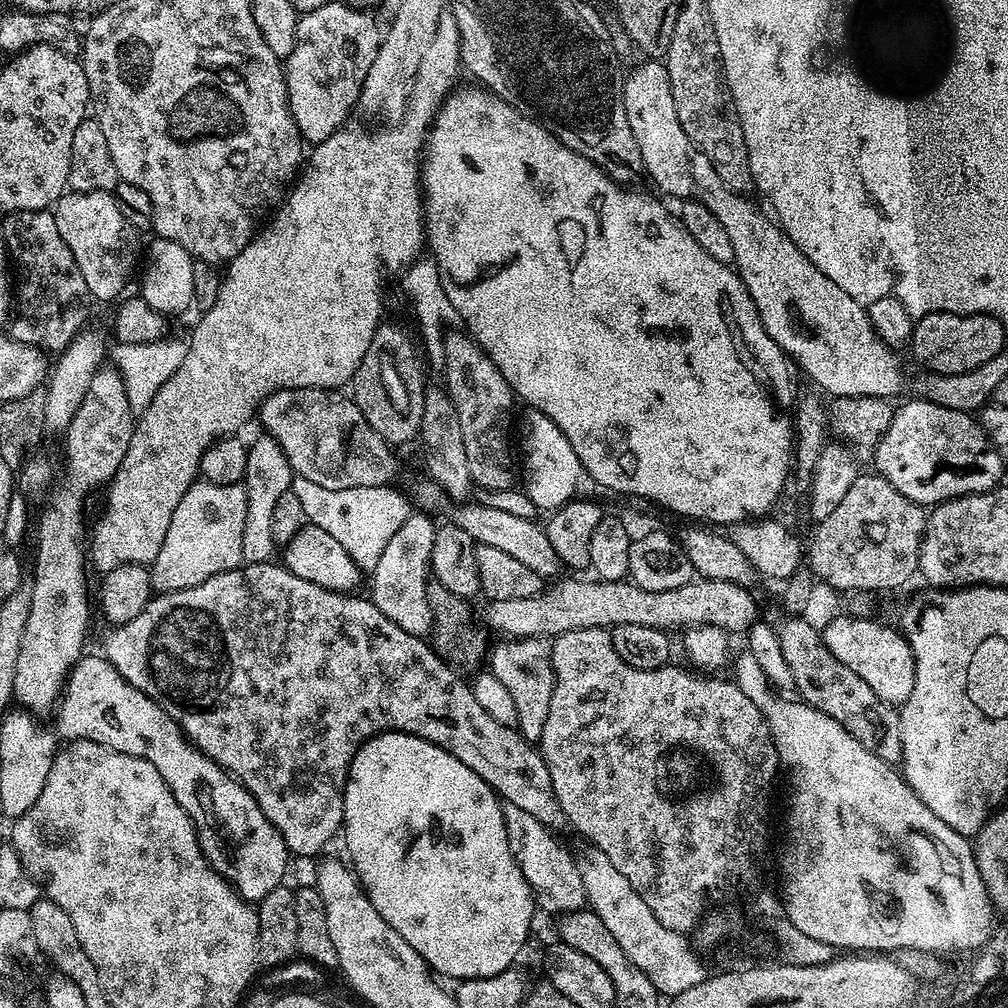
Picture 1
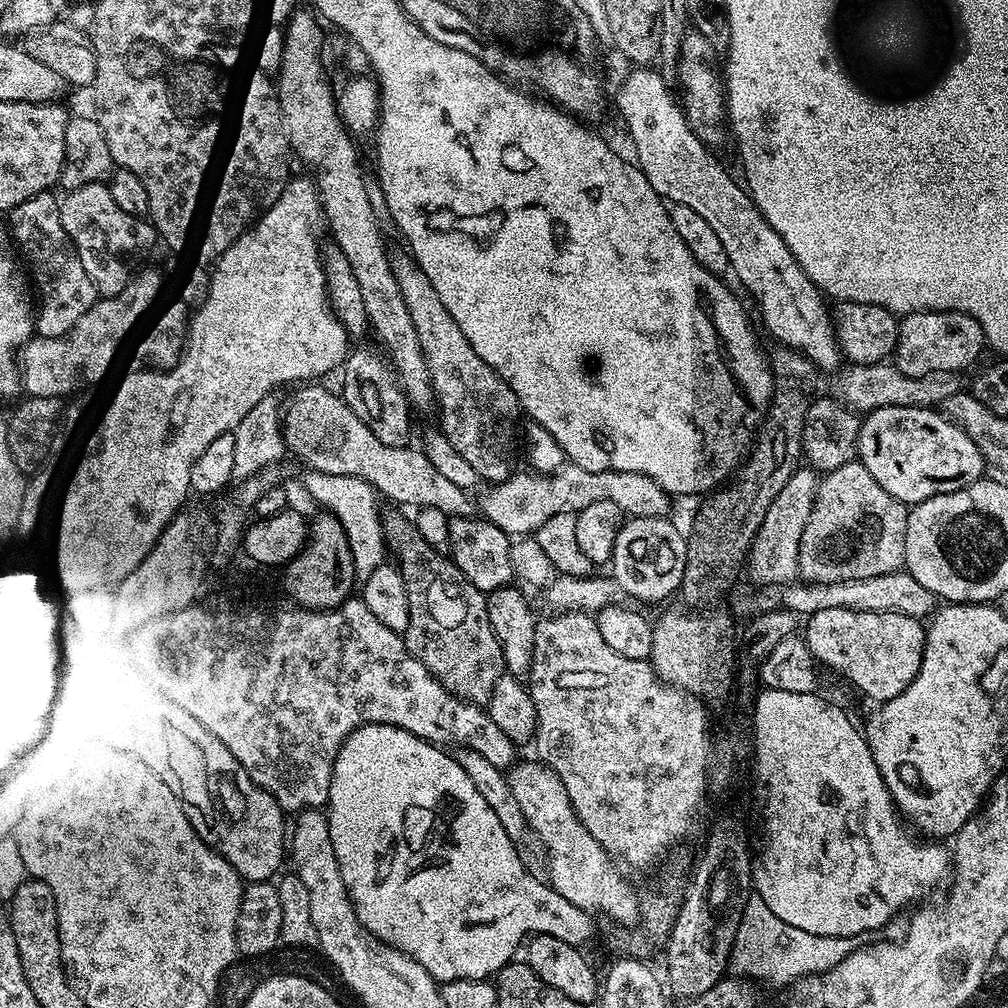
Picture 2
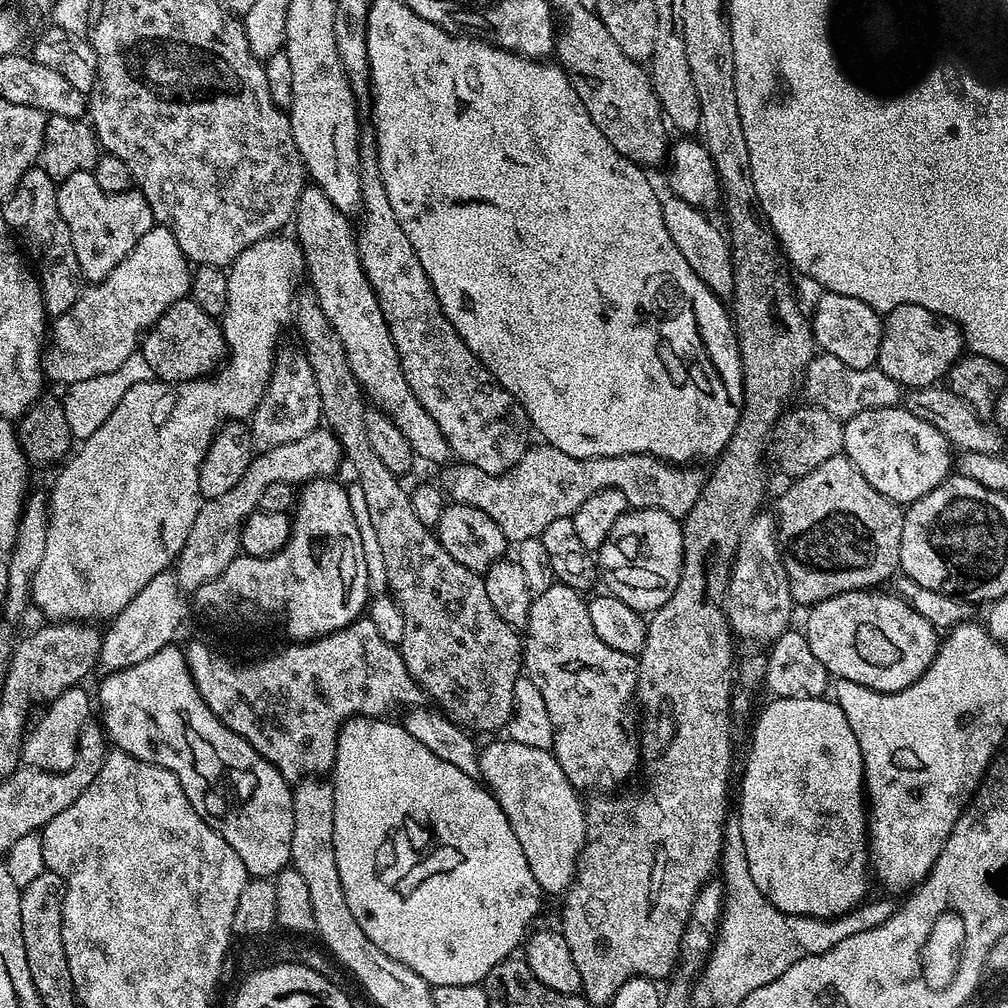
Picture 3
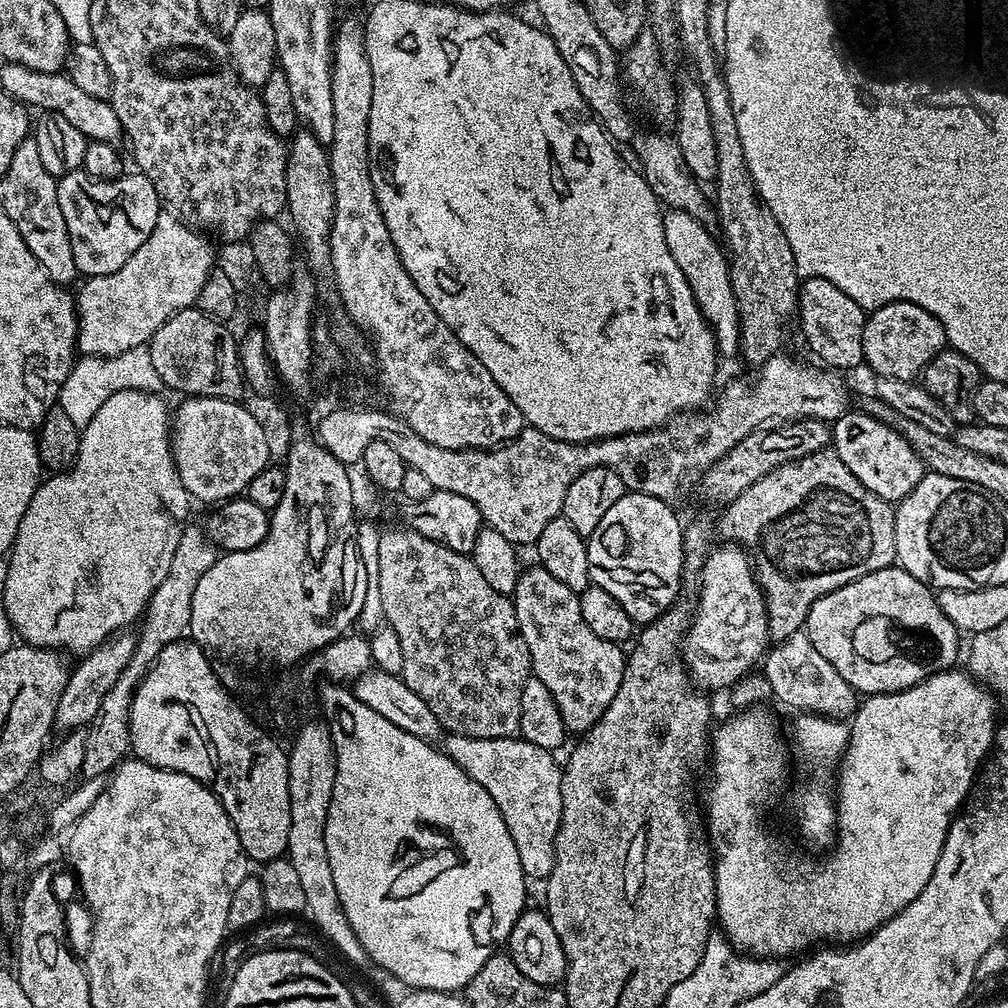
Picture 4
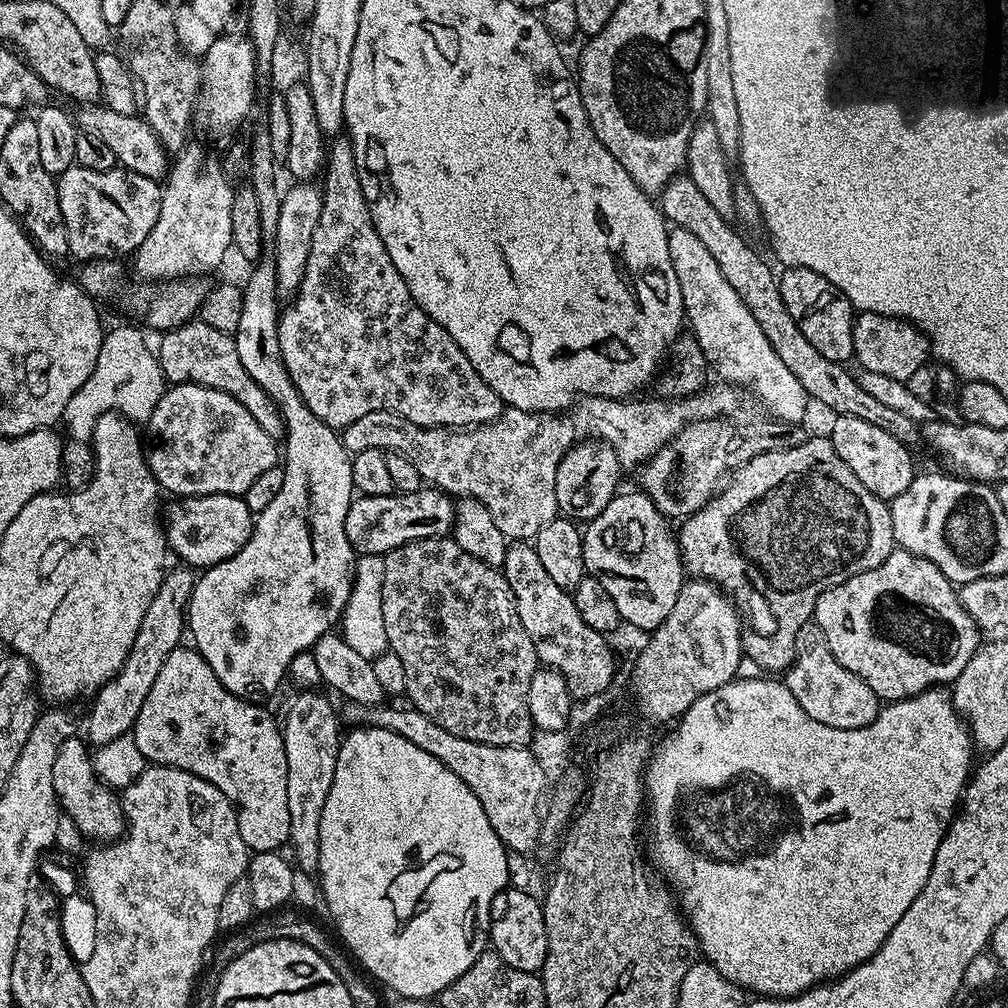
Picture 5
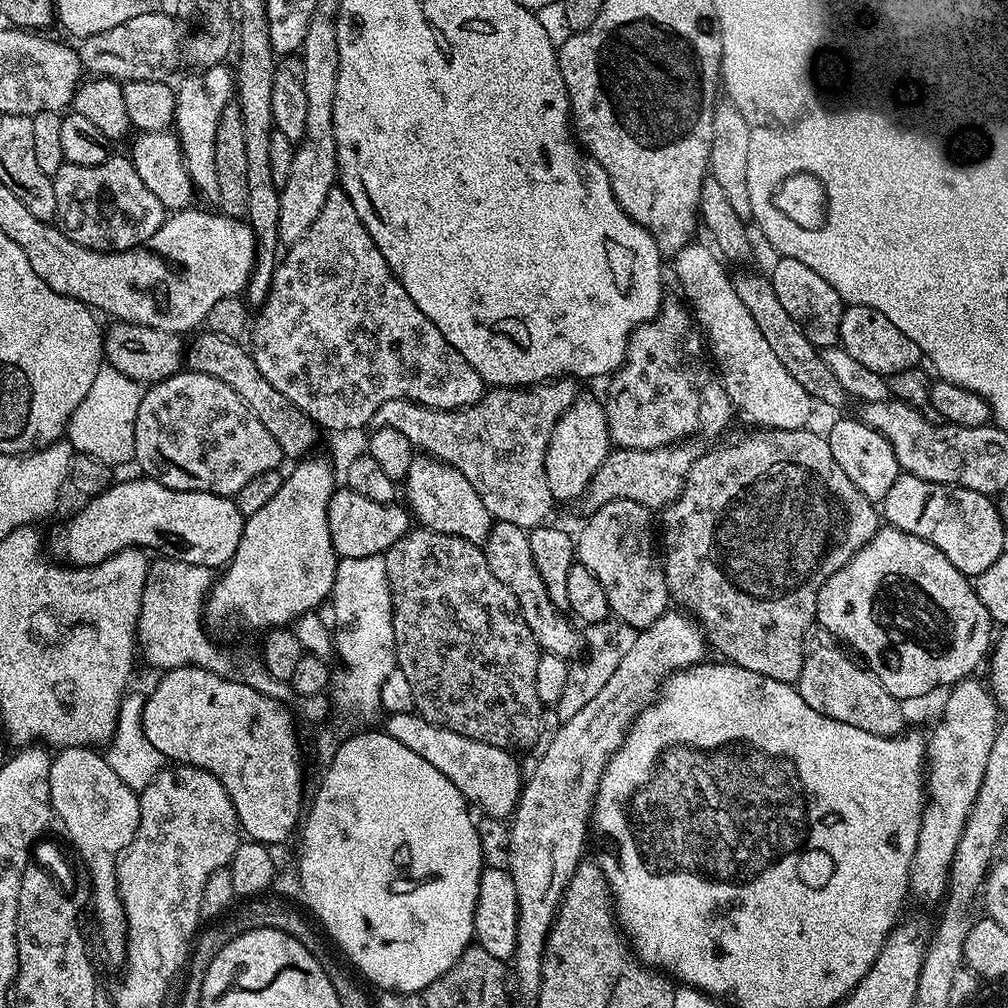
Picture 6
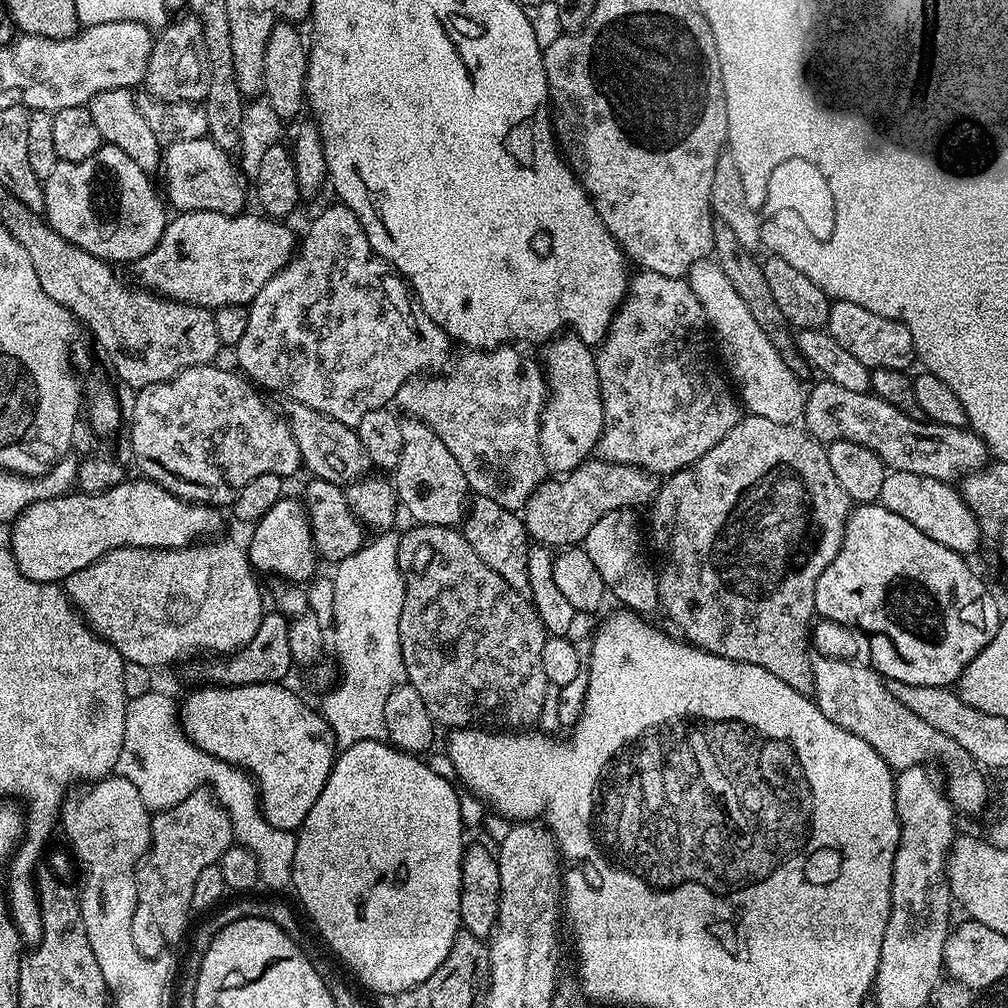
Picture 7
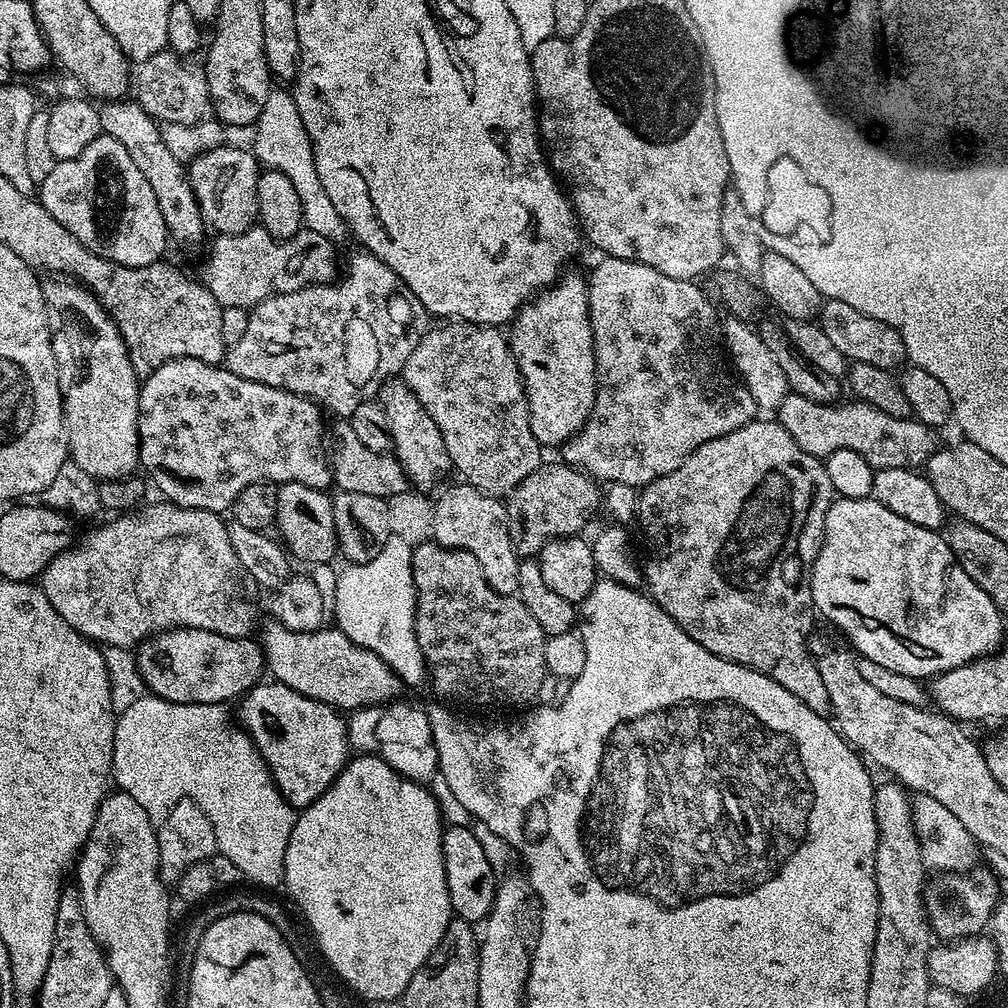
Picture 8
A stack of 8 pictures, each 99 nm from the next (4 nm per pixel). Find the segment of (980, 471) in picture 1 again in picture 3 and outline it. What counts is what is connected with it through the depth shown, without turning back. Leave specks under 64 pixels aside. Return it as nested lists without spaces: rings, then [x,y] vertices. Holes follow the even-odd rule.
[[[906,407],[862,410],[862,414],[854,414],[849,420],[843,421],[843,425],[843,455],[847,456],[848,461],[859,470],[862,478],[866,478],[866,482],[870,482],[874,490],[878,490],[878,494],[890,498],[898,505],[913,504],[918,498],[930,494],[930,490],[934,490],[943,480],[953,475],[954,449],[952,445],[941,432],[934,430],[934,426],[930,426],[930,422],[922,422],[922,418],[910,414],[910,410]]]

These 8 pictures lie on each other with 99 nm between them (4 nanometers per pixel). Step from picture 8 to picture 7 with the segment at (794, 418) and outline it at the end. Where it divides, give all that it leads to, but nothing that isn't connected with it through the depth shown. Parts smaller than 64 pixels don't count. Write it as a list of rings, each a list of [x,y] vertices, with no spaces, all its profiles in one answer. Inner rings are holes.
[[[827,378],[821,379],[819,382],[821,384],[807,389],[802,424],[809,436],[825,445],[833,444],[835,440],[858,442],[862,446],[866,446],[866,450],[874,450],[874,454],[878,454],[885,469],[906,474],[922,474],[926,478],[945,482],[959,481],[989,463],[990,453],[986,442],[977,432],[967,426],[955,428],[954,426],[934,424],[927,419],[915,420],[902,414],[902,410],[890,406],[890,402],[882,402],[882,398],[872,395],[871,391],[846,390]]]

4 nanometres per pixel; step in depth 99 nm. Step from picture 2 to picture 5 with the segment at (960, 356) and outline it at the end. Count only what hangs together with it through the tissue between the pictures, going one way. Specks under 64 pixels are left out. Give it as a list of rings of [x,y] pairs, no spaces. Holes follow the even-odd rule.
[[[860,312],[853,319],[852,333],[854,334],[854,350],[852,355],[855,363],[860,363],[859,367],[865,372],[886,374],[886,378],[898,378],[907,382],[910,374],[914,374],[914,370],[918,370],[918,366],[929,363],[930,345],[927,336],[906,320],[898,320],[894,316],[883,316],[877,312]]]

